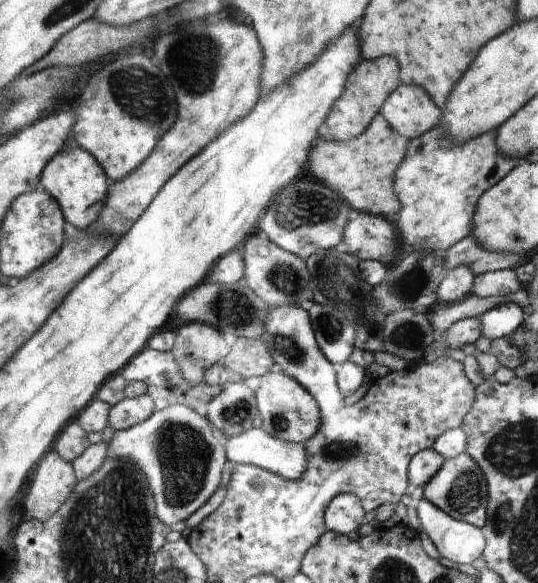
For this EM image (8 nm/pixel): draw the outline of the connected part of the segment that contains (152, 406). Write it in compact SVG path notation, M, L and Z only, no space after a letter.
M149 393L139 398L126 397L111 410L110 426L125 431L146 422L156 412L156 401Z

